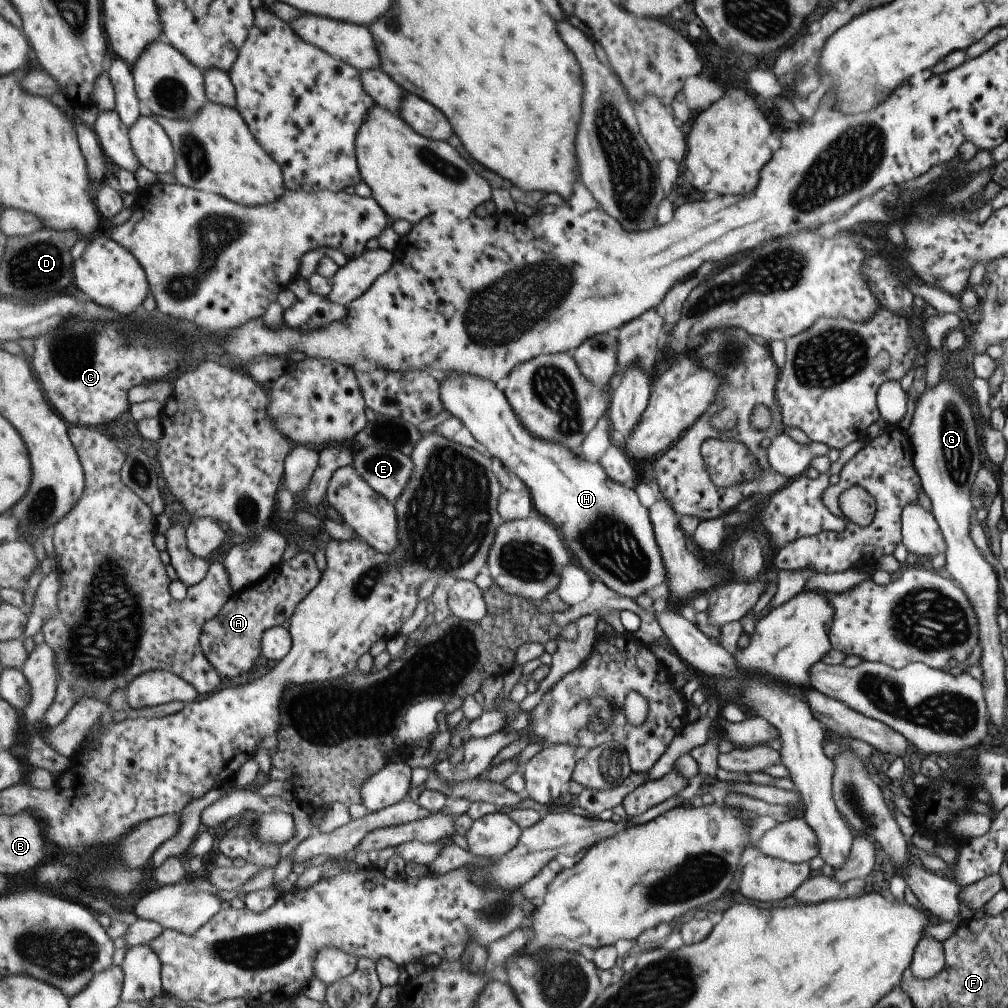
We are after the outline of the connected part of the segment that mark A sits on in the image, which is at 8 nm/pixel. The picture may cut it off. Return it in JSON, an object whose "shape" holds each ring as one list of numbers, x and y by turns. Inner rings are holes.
{"shape":[[301,551,290,560,275,564,262,580,233,592,217,616,203,622,199,634,200,648,217,674,227,680,247,674,260,654,261,634,268,628,285,625,295,606,317,584,319,577,313,555]]}

